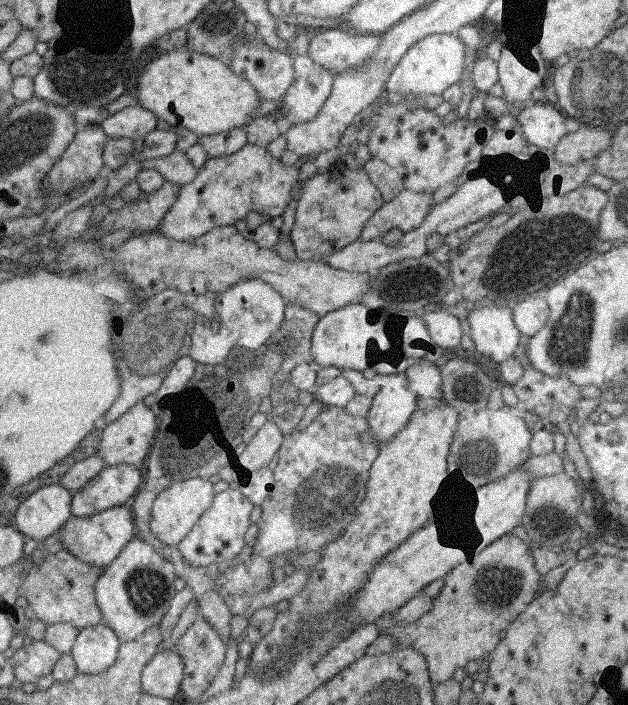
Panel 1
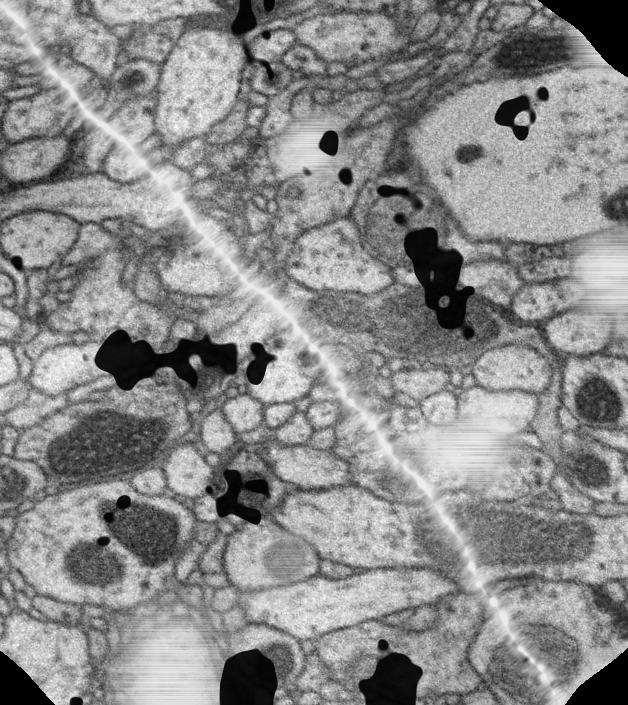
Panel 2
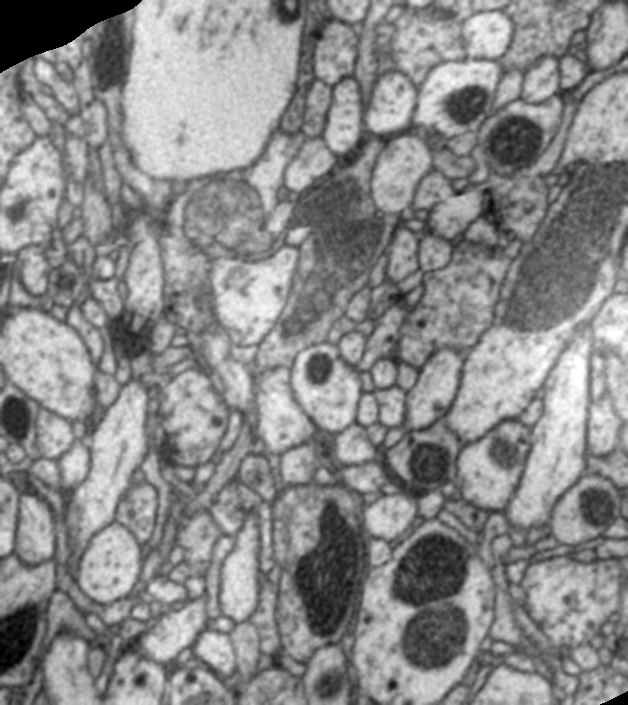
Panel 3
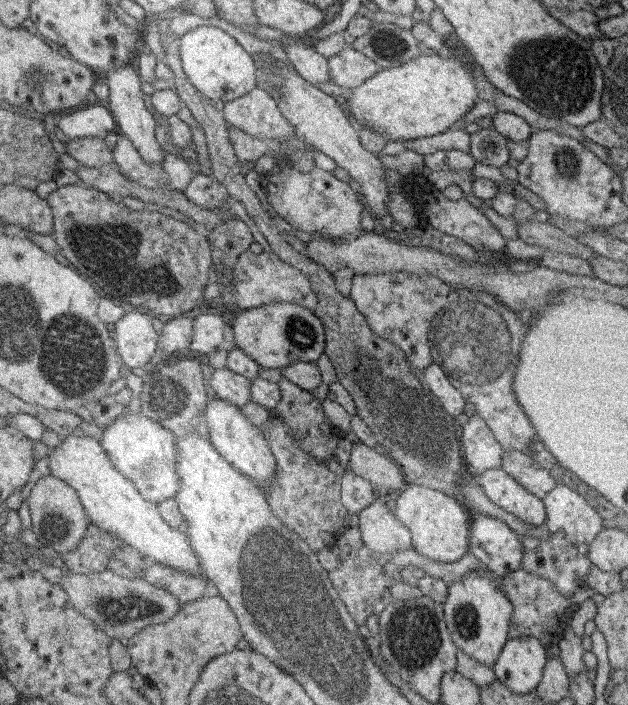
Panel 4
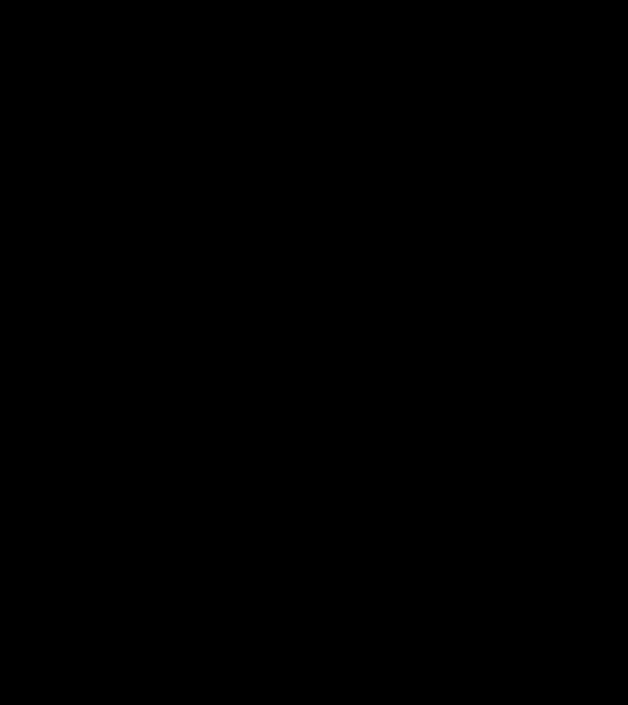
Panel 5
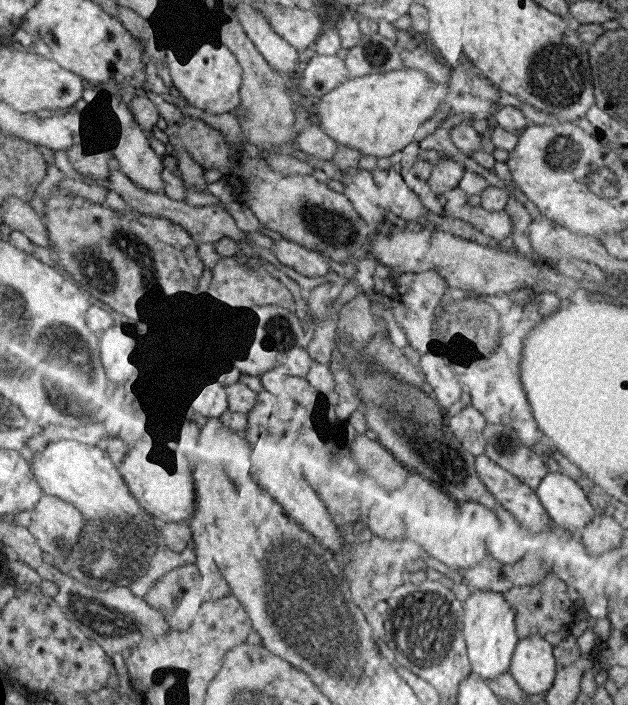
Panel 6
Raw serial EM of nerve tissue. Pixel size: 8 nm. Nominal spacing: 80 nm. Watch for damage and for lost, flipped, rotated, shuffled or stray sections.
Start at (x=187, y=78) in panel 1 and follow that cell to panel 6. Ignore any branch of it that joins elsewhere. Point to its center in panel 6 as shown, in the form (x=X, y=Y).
(x=380, y=115)

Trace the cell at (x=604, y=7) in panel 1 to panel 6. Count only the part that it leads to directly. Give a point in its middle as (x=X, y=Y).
(x=88, y=42)

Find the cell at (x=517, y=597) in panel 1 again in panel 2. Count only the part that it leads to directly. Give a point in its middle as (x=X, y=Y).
(x=432, y=663)

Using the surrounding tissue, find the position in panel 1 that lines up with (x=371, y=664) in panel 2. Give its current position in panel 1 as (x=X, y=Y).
(x=492, y=595)

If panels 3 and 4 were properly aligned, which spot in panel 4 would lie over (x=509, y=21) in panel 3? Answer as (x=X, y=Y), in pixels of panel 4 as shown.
(x=524, y=685)

